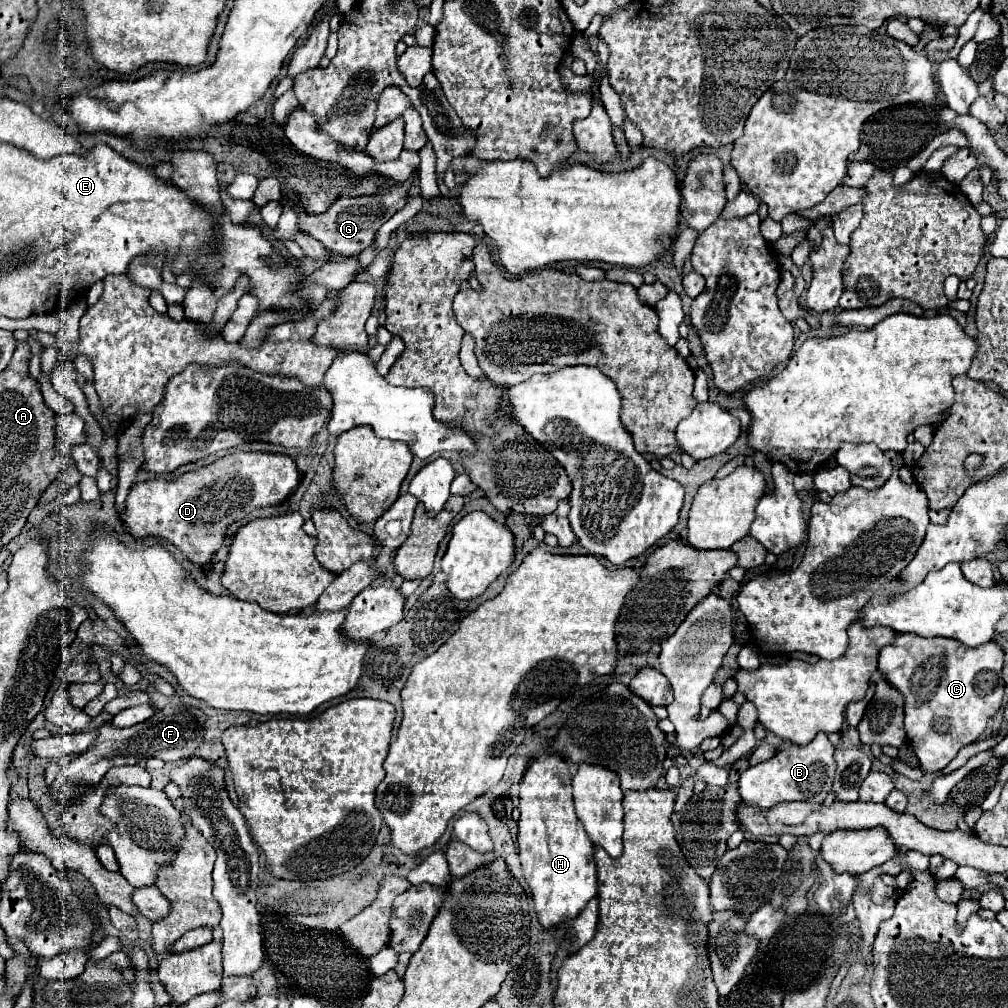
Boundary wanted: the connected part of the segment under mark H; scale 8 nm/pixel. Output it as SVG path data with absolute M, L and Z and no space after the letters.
M543 754L529 764L521 782L519 812L521 818L519 818L519 834L517 834L517 852L519 852L523 876L533 894L539 924L545 930L549 930L567 918L575 918L579 910L583 910L587 902L597 896L597 870L593 864L595 846L587 838L583 824L575 814L573 796L571 796L571 776L565 760L561 760L555 754Z

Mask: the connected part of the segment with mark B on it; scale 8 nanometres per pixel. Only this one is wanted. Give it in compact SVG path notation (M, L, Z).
M819 732L807 746L791 746L777 756L759 762L755 766L749 766L739 776L739 794L743 798L743 804L757 806L757 808L771 808L777 802L817 802L821 804L825 796L831 792L833 776L835 776L835 760L833 760L833 744L829 742L827 734Z

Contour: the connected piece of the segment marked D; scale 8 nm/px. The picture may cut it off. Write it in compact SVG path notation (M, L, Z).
M233 452L195 472L185 472L177 480L147 480L131 488L123 522L135 540L157 536L171 542L189 562L209 570L215 552L223 546L227 528L251 510L275 506L287 500L301 476L291 456L269 452Z

